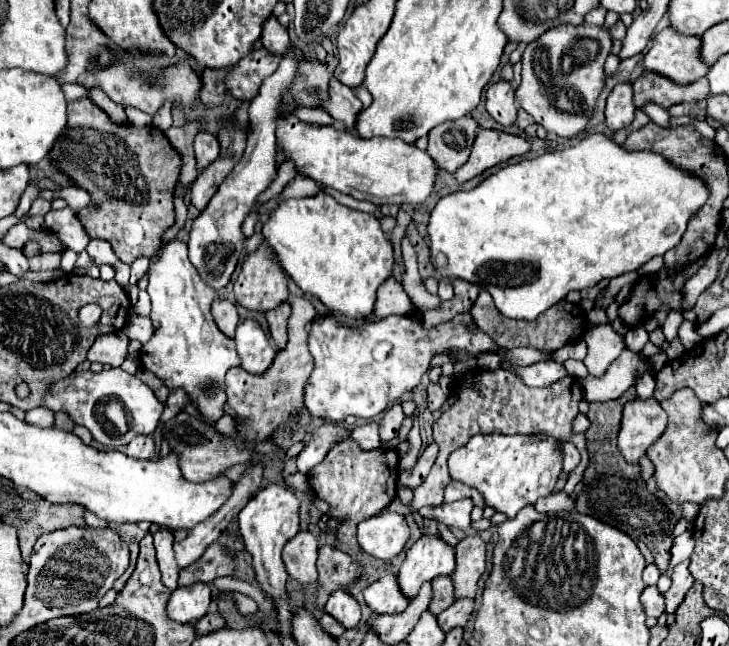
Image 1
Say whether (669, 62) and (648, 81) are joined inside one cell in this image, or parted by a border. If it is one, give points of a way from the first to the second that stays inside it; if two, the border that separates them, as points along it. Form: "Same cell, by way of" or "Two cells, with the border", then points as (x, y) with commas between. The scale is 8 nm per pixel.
Two cells, with the border (644, 70), (655, 71), (657, 74), (665, 75), (665, 78), (670, 78), (673, 82), (681, 85), (696, 82), (700, 77), (707, 76)

